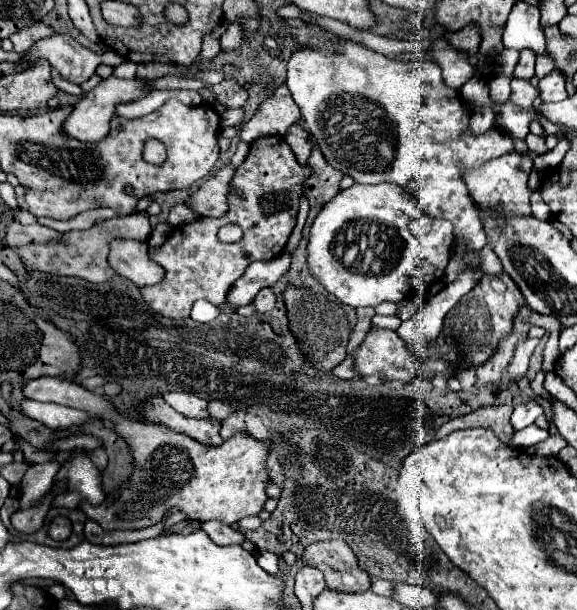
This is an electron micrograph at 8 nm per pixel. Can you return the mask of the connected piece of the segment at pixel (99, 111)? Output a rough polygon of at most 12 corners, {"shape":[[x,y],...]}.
{"shape":[[145,78],[101,80],[63,124],[67,136],[99,142],[117,104],[149,94]]}

